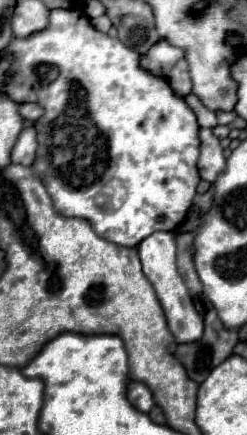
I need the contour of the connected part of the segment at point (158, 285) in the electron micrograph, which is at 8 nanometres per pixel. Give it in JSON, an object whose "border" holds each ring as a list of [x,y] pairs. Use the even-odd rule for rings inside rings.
{"border":[[[156,231],[152,235],[148,235],[146,239],[142,239],[136,247],[140,263],[142,263],[142,271],[148,277],[148,281],[152,283],[160,305],[166,313],[168,319],[168,327],[176,339],[176,343],[194,343],[202,337],[204,331],[204,323],[202,323],[202,315],[196,311],[192,297],[188,295],[188,289],[180,277],[180,273],[176,271],[176,239],[174,233],[170,231]]]}

